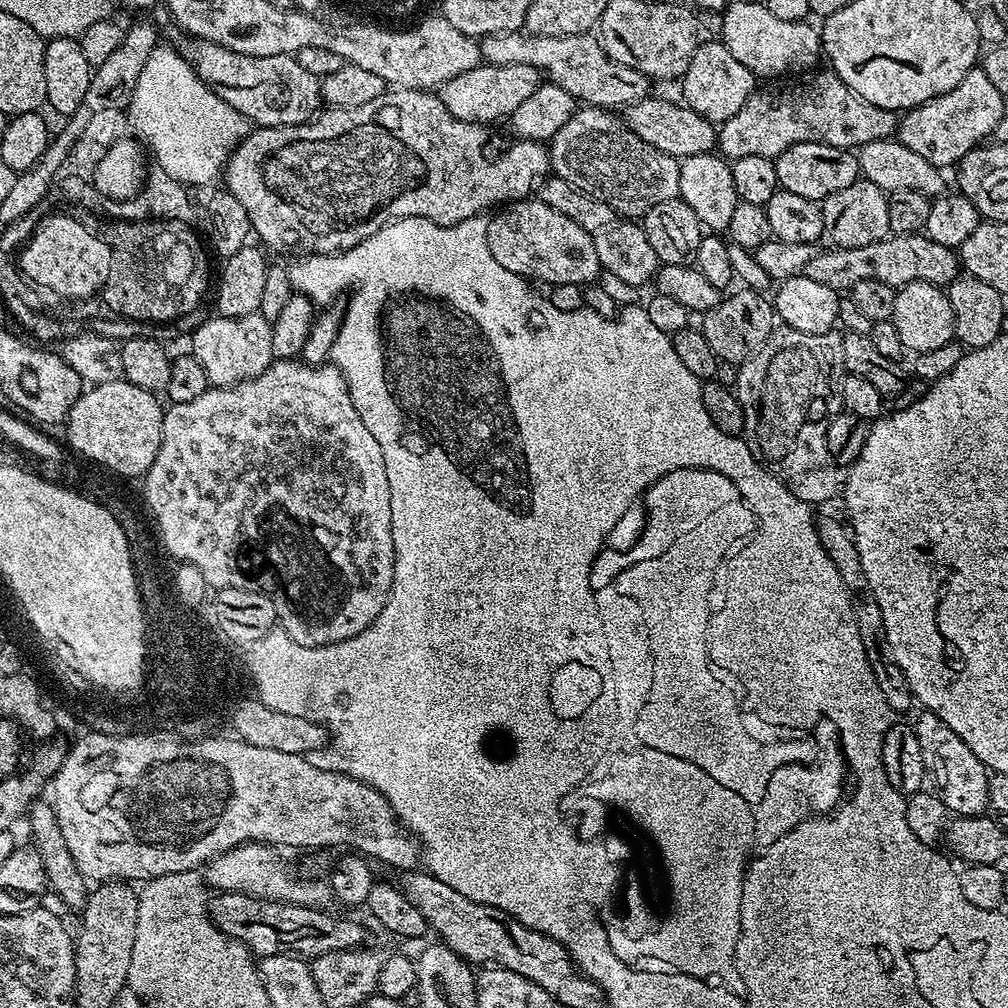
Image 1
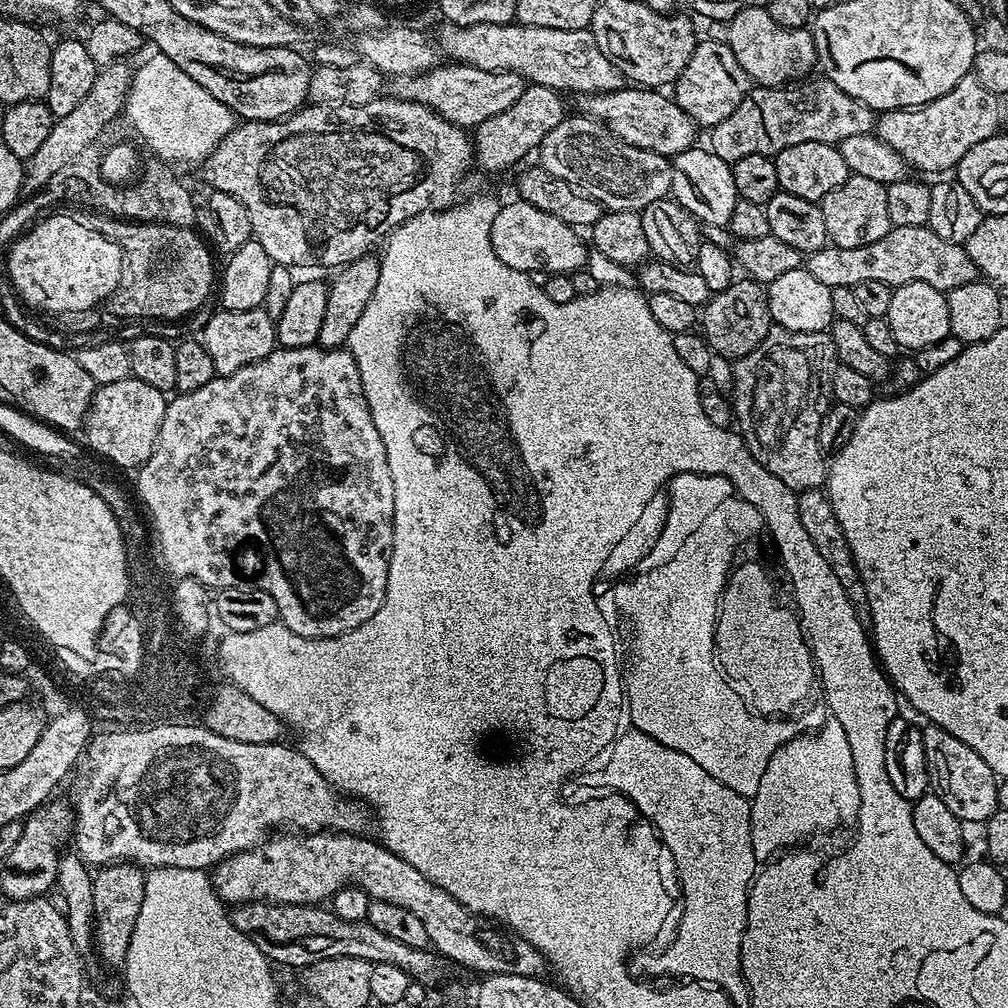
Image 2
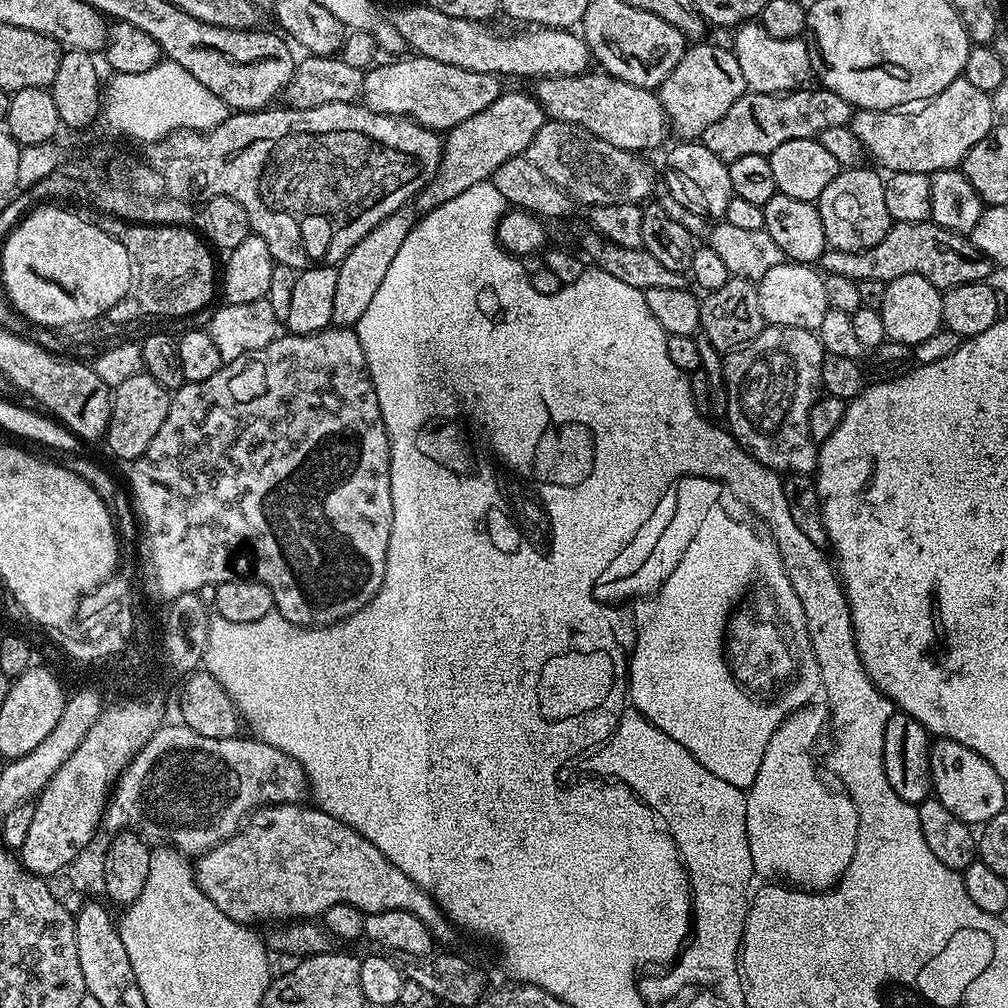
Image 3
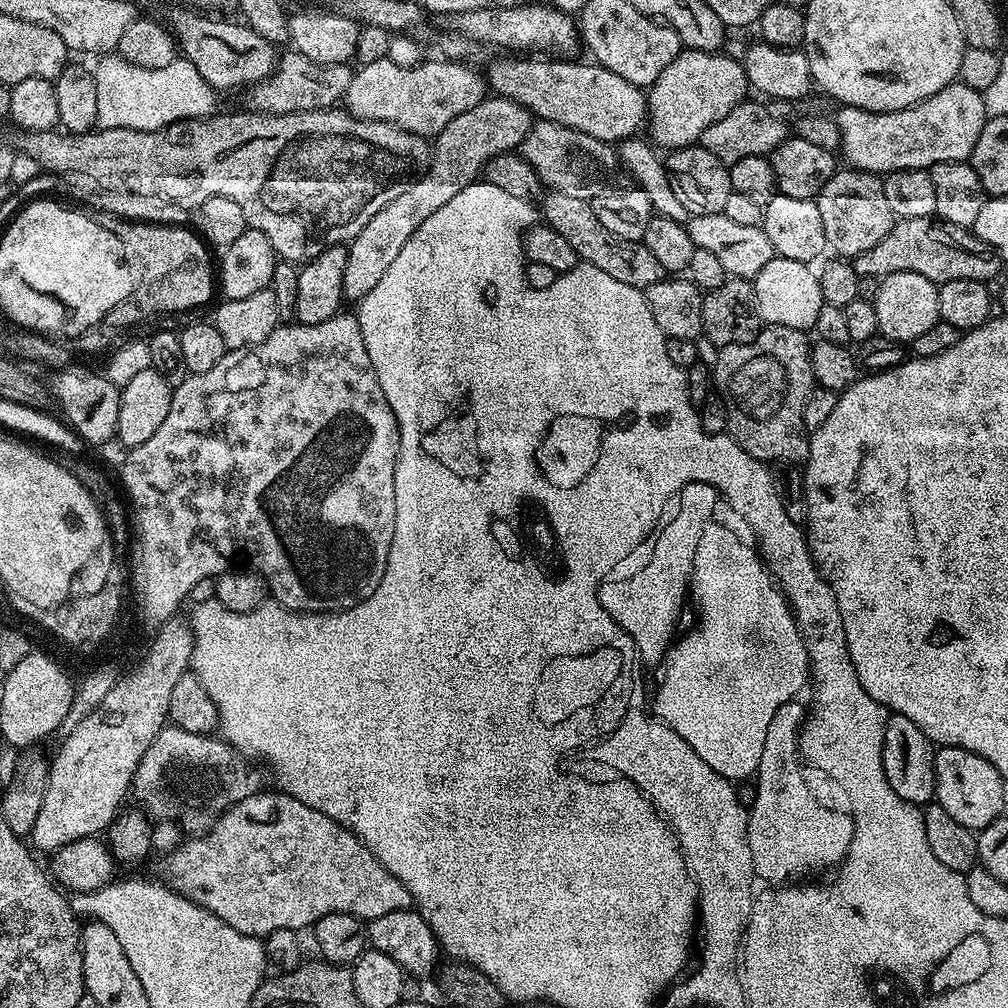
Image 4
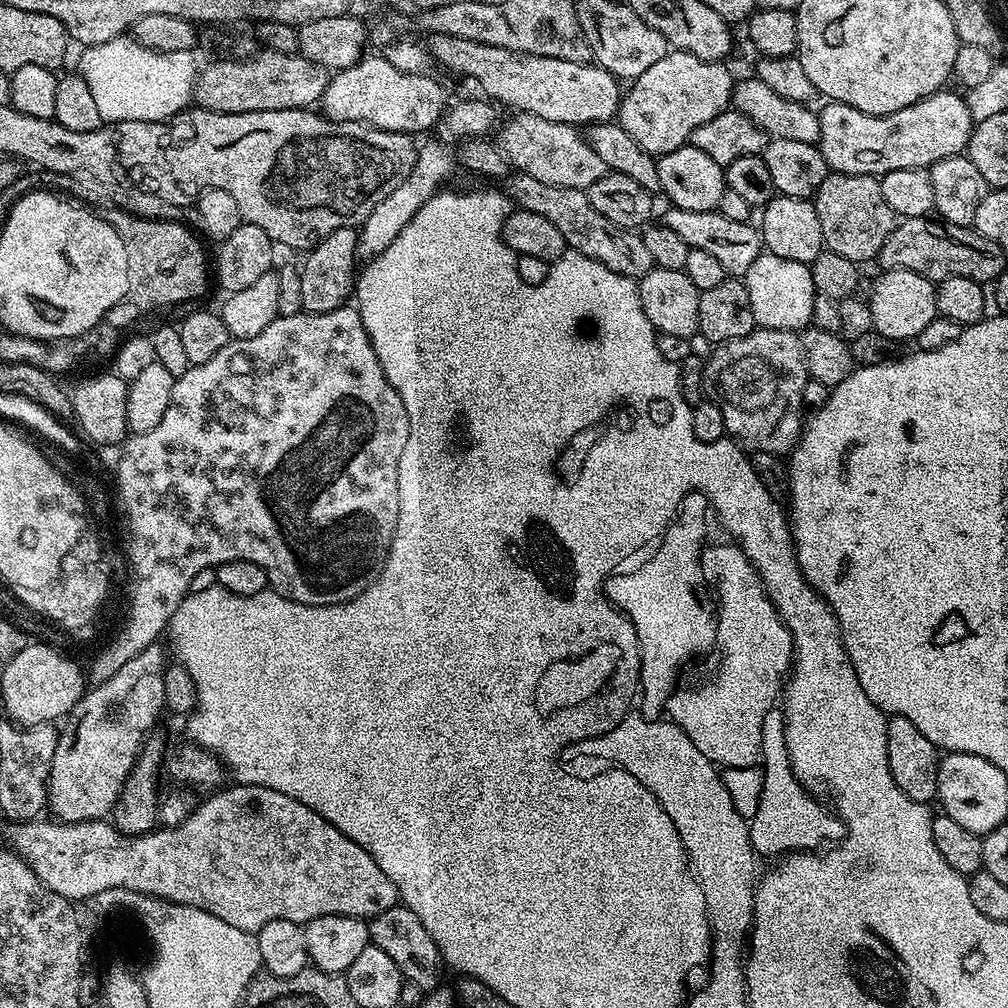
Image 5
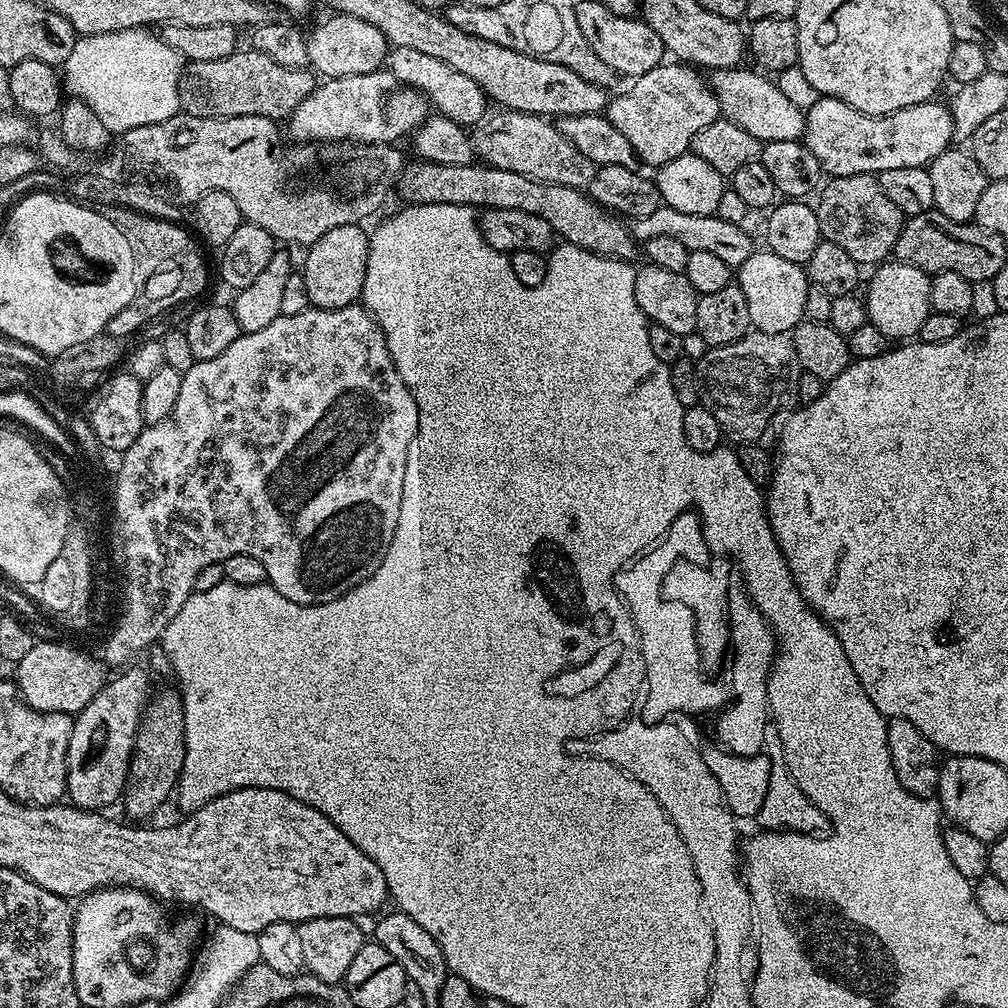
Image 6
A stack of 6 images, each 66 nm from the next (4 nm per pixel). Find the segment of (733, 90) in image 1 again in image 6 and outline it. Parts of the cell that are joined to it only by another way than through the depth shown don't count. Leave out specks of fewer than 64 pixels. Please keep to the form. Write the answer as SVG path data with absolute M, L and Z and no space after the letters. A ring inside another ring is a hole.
M662 62L654 70L635 77L632 84L621 96L613 95L609 99L606 117L609 122L618 128L619 133L630 142L641 161L659 166L670 162L674 158L685 155L691 149L694 134L702 130L702 126L710 126L710 122L721 119L718 98L712 93L711 83L704 80L695 67L683 62Z

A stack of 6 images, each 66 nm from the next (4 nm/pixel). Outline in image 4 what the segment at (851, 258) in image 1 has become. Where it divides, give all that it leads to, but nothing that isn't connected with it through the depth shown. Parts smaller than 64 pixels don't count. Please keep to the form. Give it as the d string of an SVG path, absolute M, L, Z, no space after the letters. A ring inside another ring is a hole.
M927 216L897 219L890 234L886 234L886 238L882 238L882 242L878 242L878 246L866 254L855 257L851 265L857 276L883 278L899 272L913 272L922 274L922 278L930 278L939 286L958 278L992 282L1000 272L1002 261L996 251L986 246L986 242L982 242L969 229Z

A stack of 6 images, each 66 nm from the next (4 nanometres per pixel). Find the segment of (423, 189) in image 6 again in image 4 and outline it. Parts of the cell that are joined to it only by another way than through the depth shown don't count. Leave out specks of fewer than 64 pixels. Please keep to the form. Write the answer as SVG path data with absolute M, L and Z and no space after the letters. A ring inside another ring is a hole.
M549 191L543 197L544 216L547 227L553 228L570 246L574 246L577 257L587 267L602 270L604 276L618 278L620 284L634 286L637 290L643 290L654 286L654 282L665 279L666 273L663 266L646 250L643 242L638 240L626 241L610 234L602 222L598 222L598 217L594 214L591 203L582 198L570 198L570 194Z

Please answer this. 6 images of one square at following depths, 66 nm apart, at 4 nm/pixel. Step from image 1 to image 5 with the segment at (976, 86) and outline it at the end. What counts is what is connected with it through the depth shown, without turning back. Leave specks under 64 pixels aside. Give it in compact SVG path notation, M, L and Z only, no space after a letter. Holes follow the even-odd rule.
M941 90L924 100L914 102L902 110L894 110L885 116L866 114L854 106L825 103L824 109L819 109L820 117L820 153L832 172L850 174L866 174L881 177L890 170L906 170L907 168L931 168L934 162L942 158L959 156L967 149L968 140L972 137L974 121L968 109L967 99L959 91Z

